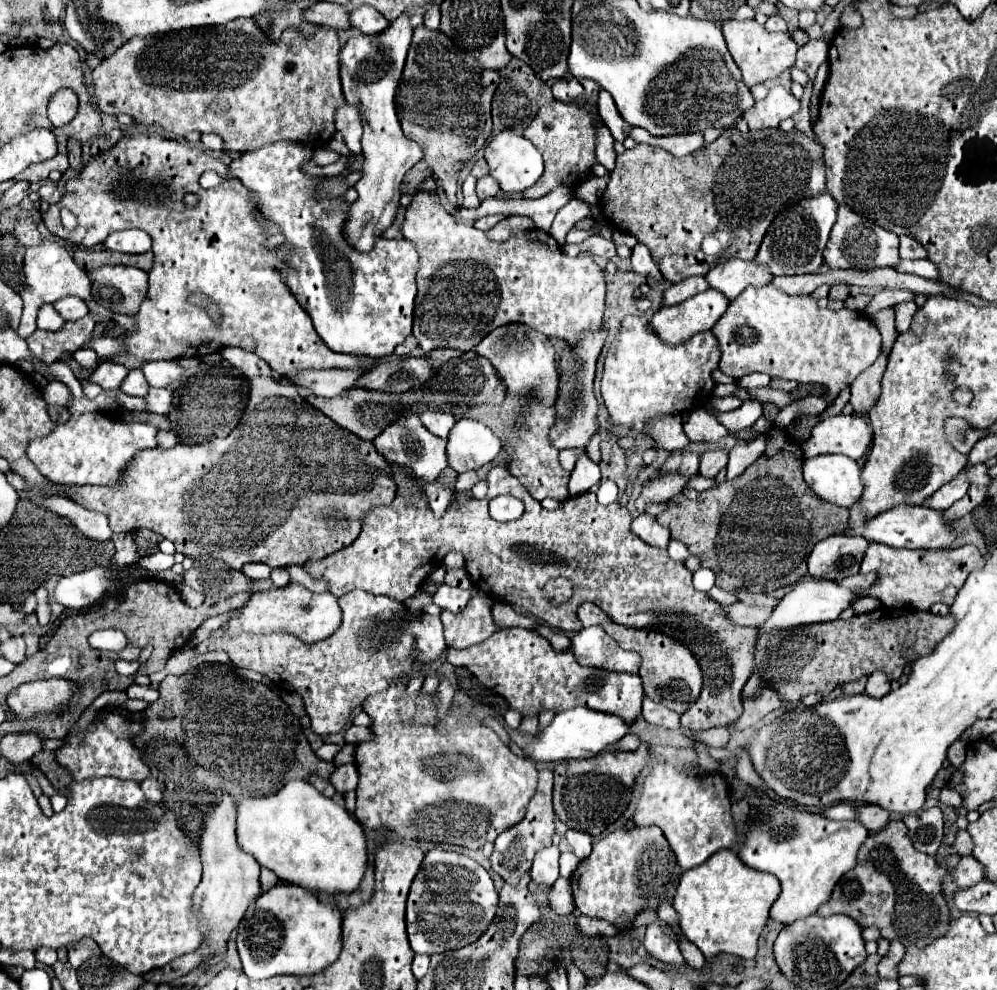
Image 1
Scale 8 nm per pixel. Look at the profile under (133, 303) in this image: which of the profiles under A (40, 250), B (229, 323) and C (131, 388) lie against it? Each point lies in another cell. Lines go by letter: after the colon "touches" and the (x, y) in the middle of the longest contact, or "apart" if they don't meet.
A: touches (91, 283)
B: touches (145, 296)
C: apart

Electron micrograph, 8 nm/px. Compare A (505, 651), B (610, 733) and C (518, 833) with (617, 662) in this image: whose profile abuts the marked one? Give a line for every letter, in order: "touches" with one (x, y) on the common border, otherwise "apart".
A: touches (599, 668)
B: apart
C: apart

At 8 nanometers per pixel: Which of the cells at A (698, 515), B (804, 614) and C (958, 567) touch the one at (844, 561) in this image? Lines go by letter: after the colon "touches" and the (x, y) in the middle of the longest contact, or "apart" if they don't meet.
A: touches (814, 546)
B: touches (834, 580)
C: touches (863, 558)

